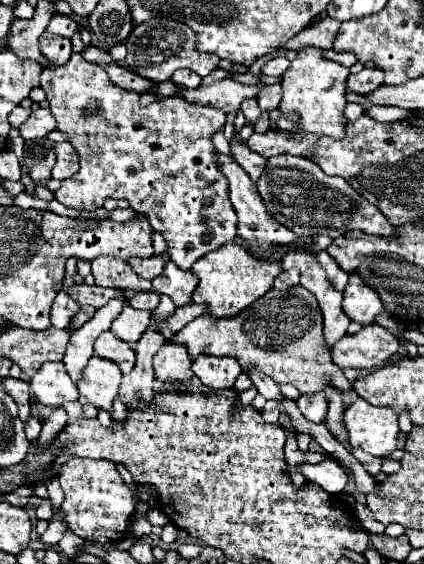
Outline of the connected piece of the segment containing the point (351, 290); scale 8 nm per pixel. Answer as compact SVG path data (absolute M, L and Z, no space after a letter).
M351 275L343 293L343 311L351 321L367 327L377 323L377 315L383 311L383 303L375 291L371 291L371 287L363 285L357 275Z

